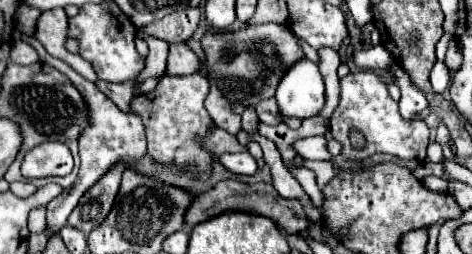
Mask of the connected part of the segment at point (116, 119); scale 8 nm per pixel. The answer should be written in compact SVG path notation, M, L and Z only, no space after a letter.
M22 36L22 40L26 40L28 44L32 44L40 56L40 60L44 64L50 64L54 66L56 70L60 70L62 74L66 74L72 84L82 92L82 96L86 98L88 102L88 110L90 110L90 128L84 130L82 138L80 138L80 160L82 160L82 166L80 166L80 174L76 178L76 182L72 184L72 188L66 190L66 194L54 198L48 206L46 206L46 226L50 230L50 236L58 236L60 230L66 226L66 220L70 216L70 212L74 210L74 206L78 204L78 200L82 198L82 194L92 188L114 164L122 164L124 168L132 166L134 162L140 160L140 154L146 154L146 136L144 136L144 126L142 126L142 120L136 116L136 114L126 114L122 112L120 108L114 106L114 102L110 102L110 98L106 98L98 88L96 84L92 84L90 80L86 80L84 76L80 76L78 72L74 72L66 62L50 56L44 46L36 40L36 38L28 38L28 36Z

